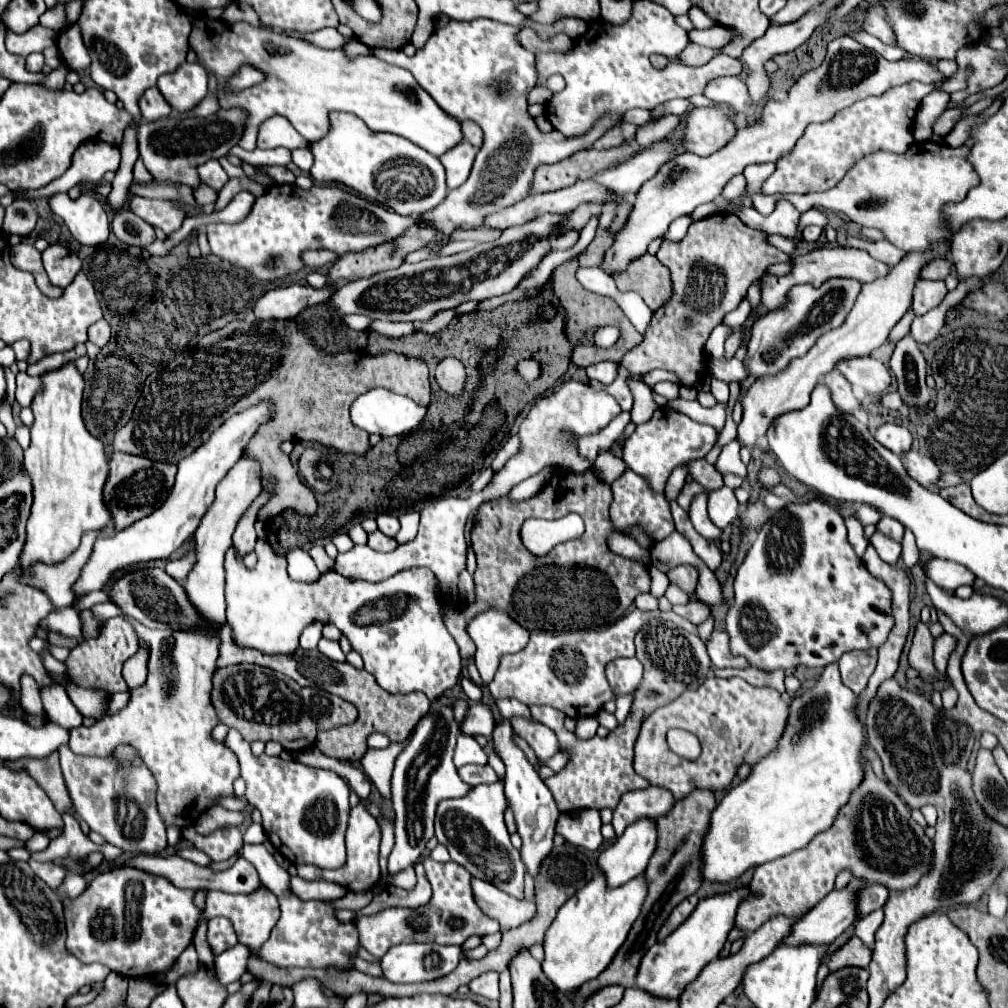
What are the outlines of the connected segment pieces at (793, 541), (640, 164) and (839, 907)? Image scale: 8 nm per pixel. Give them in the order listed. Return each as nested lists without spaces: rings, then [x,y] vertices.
[[[812,499],[812,501],[806,501],[806,503],[790,503],[790,505],[782,507],[772,519],[768,519],[762,525],[762,529],[756,535],[754,545],[750,547],[750,551],[744,557],[742,565],[738,567],[734,589],[736,589],[736,599],[734,599],[734,605],[728,609],[728,617],[726,617],[726,629],[728,629],[728,635],[730,635],[730,647],[732,647],[734,655],[744,655],[750,661],[750,665],[756,667],[756,669],[774,671],[778,667],[788,669],[788,667],[800,667],[800,665],[802,667],[826,667],[828,663],[836,663],[844,651],[880,647],[880,643],[884,643],[884,639],[888,637],[888,631],[892,629],[890,591],[878,579],[874,579],[868,573],[864,563],[856,557],[856,553],[848,545],[844,517],[838,513],[838,509],[834,509],[832,505],[828,505],[828,503],[820,501],[820,499]]]
[[[660,141],[640,151],[640,155],[632,157],[632,161],[626,161],[614,169],[596,175],[594,181],[612,191],[612,195],[634,195],[644,181],[656,175],[660,165],[664,165],[668,159],[672,159],[672,155],[676,155],[674,145],[676,143]]]
[[[852,879],[848,883],[848,887],[844,887],[842,891],[830,891],[816,907],[812,907],[812,911],[808,911],[802,919],[798,919],[798,923],[792,925],[792,931],[788,933],[788,937],[782,939],[780,945],[792,945],[792,947],[800,947],[800,945],[830,945],[834,943],[834,939],[838,935],[842,935],[854,921],[856,921],[856,911],[854,911],[854,893],[864,887],[866,883],[856,883],[856,879]]]

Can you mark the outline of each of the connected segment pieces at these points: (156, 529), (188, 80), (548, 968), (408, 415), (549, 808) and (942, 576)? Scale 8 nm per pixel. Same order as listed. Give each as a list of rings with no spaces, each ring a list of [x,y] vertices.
[[[260,403],[256,407],[250,407],[234,417],[230,417],[222,427],[218,427],[212,437],[200,445],[190,457],[182,459],[178,463],[178,475],[176,483],[168,495],[168,499],[148,517],[140,519],[138,523],[132,523],[124,531],[116,531],[114,535],[100,537],[94,543],[94,549],[82,567],[82,573],[78,581],[74,583],[74,595],[76,601],[68,607],[62,609],[52,609],[50,615],[40,623],[40,627],[46,633],[60,633],[64,637],[82,637],[82,617],[76,607],[78,599],[92,593],[92,591],[104,591],[112,583],[112,575],[116,571],[122,571],[126,567],[138,565],[138,563],[148,563],[148,561],[158,561],[158,559],[168,559],[186,539],[190,539],[206,511],[206,507],[214,501],[214,491],[216,485],[224,479],[224,475],[232,469],[232,465],[240,459],[244,445],[248,439],[256,433],[256,427],[266,423],[270,419],[270,403]]]
[[[186,61],[174,73],[162,75],[158,79],[158,89],[164,93],[164,99],[174,111],[190,111],[208,93],[208,71],[198,61]]]
[[[596,871],[592,883],[582,887],[572,899],[568,899],[560,907],[554,923],[546,931],[542,971],[554,983],[554,987],[560,989],[562,993],[570,993],[570,991],[580,989],[586,981],[596,979],[610,965],[612,957],[616,955],[616,951],[626,941],[626,935],[628,935],[632,923],[636,921],[636,915],[640,913],[640,903],[642,901],[644,901],[644,875],[636,881],[632,879],[632,883],[626,883],[618,889],[608,889],[606,883],[604,883],[604,875],[600,875],[600,871]]]
[[[380,387],[360,395],[350,407],[350,419],[352,419],[354,425],[358,425],[360,429],[364,429],[368,433],[378,433],[382,437],[408,435],[424,423],[424,417],[426,417],[426,407],[414,403],[408,397],[396,395],[396,393],[392,393],[388,389],[380,389]]]
[[[504,719],[502,723],[496,725],[492,743],[496,747],[496,753],[500,755],[500,759],[506,765],[506,801],[508,801],[508,807],[514,811],[516,827],[522,837],[520,855],[522,855],[522,861],[524,861],[528,873],[532,875],[532,879],[536,879],[536,875],[540,875],[542,861],[550,855],[552,845],[554,845],[552,839],[554,839],[554,825],[558,819],[558,809],[556,809],[552,793],[540,779],[538,771],[528,763],[524,753],[512,743],[512,725],[508,719]]]
[[[932,557],[928,565],[924,567],[926,567],[928,577],[942,589],[956,589],[960,585],[972,585],[972,581],[976,579],[966,567],[946,561],[946,559],[938,559],[938,557]]]

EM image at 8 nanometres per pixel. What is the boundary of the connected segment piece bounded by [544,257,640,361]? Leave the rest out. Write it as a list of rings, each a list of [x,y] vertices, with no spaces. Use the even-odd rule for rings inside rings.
[[[576,257],[564,261],[562,265],[558,265],[558,267],[552,271],[548,283],[544,283],[544,285],[550,285],[550,287],[552,287],[554,295],[556,295],[558,301],[560,301],[560,305],[566,309],[568,331],[570,331],[570,333],[576,331],[576,337],[568,337],[568,339],[570,339],[570,345],[574,347],[574,343],[582,343],[582,339],[584,339],[584,335],[586,335],[588,329],[600,329],[600,327],[606,327],[606,325],[614,325],[614,327],[620,327],[620,337],[622,337],[622,339],[618,339],[618,343],[616,343],[614,347],[604,349],[604,361],[620,361],[626,351],[630,351],[630,349],[633,349],[640,343],[640,335],[638,335],[638,331],[632,327],[632,323],[624,317],[624,313],[620,311],[620,307],[618,307],[612,299],[602,297],[602,295],[596,295],[596,293],[586,293],[586,289],[584,289],[584,287],[576,281],[576,277],[574,277],[574,273],[576,273],[576,269],[578,269],[576,263],[578,263]]]

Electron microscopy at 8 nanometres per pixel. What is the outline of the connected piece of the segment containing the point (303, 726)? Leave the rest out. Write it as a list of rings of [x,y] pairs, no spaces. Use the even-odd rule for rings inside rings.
[[[228,665],[214,673],[212,705],[218,711],[218,719],[242,733],[248,743],[254,741],[278,741],[288,751],[300,751],[316,741],[318,731],[328,731],[340,725],[354,723],[358,711],[352,703],[330,695],[324,689],[300,687],[294,679],[280,675],[260,665]]]

